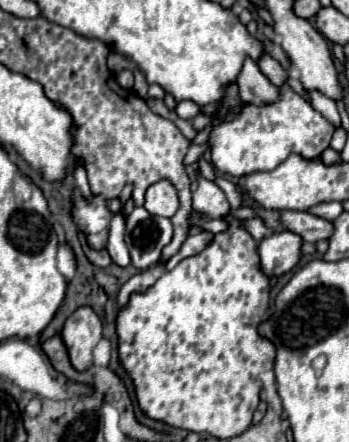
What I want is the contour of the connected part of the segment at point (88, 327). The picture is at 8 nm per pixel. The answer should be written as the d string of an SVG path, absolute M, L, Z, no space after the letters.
M80 307L66 319L62 329L62 341L76 371L86 371L88 367L92 367L92 351L100 339L102 321L90 307Z

